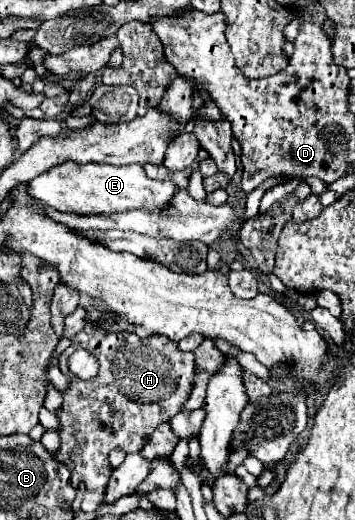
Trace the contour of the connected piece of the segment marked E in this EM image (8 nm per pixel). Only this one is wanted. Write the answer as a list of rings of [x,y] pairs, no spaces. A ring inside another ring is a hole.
[[[60,163],[50,171],[44,171],[28,183],[28,193],[62,211],[62,213],[98,213],[112,215],[116,211],[166,211],[174,193],[178,191],[174,181],[150,179],[142,165],[108,165],[108,163]]]

